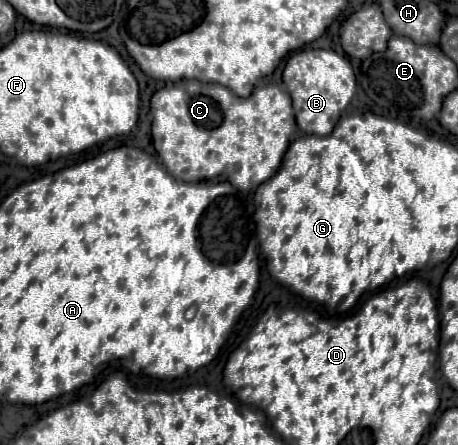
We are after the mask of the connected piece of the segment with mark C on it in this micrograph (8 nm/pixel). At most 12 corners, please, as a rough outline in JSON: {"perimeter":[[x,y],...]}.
{"perimeter":[[181,80],[151,98],[153,146],[183,182],[245,192],[297,132],[273,83],[249,98]]}

